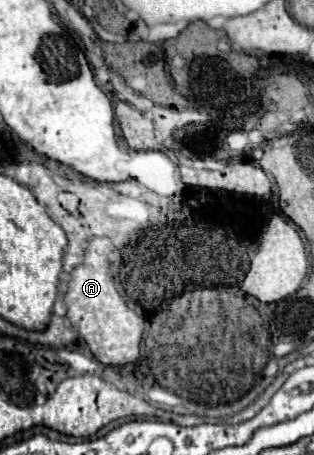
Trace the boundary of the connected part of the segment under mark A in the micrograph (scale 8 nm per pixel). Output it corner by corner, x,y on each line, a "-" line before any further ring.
94,237
88,243
84,261
70,273
68,291
64,293
64,303
66,303
66,319
84,337
92,355
104,365
118,367
134,363
138,359
144,327
142,319
132,309
126,307
124,299
118,295
114,287
114,279
110,275
110,267
106,261
110,251
112,245
106,237

